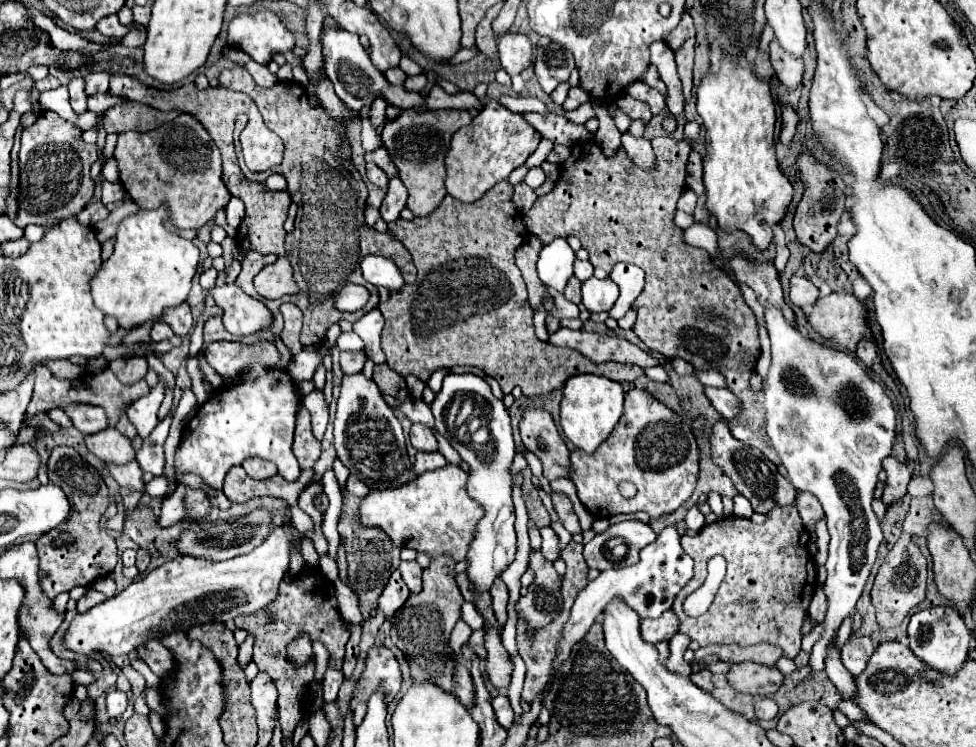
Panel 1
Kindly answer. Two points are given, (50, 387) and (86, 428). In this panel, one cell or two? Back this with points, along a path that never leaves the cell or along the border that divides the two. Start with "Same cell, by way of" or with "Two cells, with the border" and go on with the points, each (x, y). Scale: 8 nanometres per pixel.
Two cells, with the border (63, 408), (63, 406), (66, 406), (68, 403), (71, 402), (91, 403), (92, 405), (99, 405), (101, 408), (104, 408), (108, 426)

